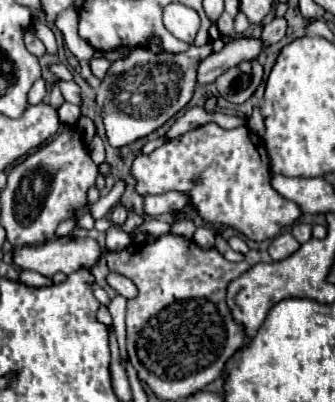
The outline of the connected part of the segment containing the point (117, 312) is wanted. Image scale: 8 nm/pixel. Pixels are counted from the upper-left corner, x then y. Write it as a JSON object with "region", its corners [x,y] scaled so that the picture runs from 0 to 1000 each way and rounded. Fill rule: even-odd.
{"region":[[[346,739],[334,744],[328,764],[322,764],[334,799],[340,799],[340,823],[346,823],[346,848],[358,863],[358,883],[364,883],[364,903],[376,903],[382,883],[376,883],[376,808],[370,808],[370,784],[376,784],[376,744],[370,739]]]}

